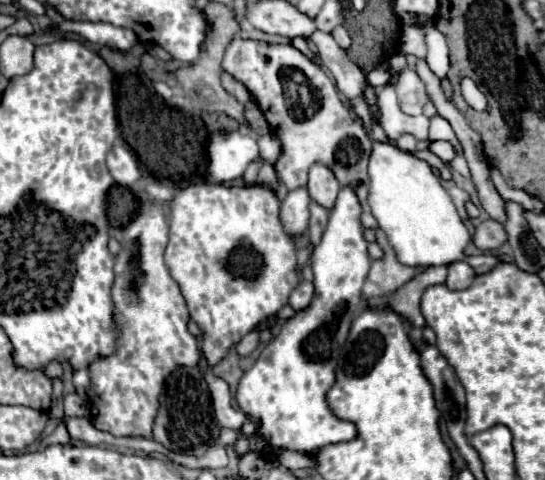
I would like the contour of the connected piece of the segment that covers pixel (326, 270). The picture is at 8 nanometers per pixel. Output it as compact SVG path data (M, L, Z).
M343 186L331 210L327 230L311 256L315 274L313 302L283 324L283 330L259 354L255 364L243 374L235 400L239 408L259 422L257 434L267 442L263 458L273 458L279 450L315 452L333 442L357 438L353 422L341 420L327 404L327 392L335 384L335 368L347 340L351 322L363 306L363 282L371 258L363 238L361 204L353 186Z

